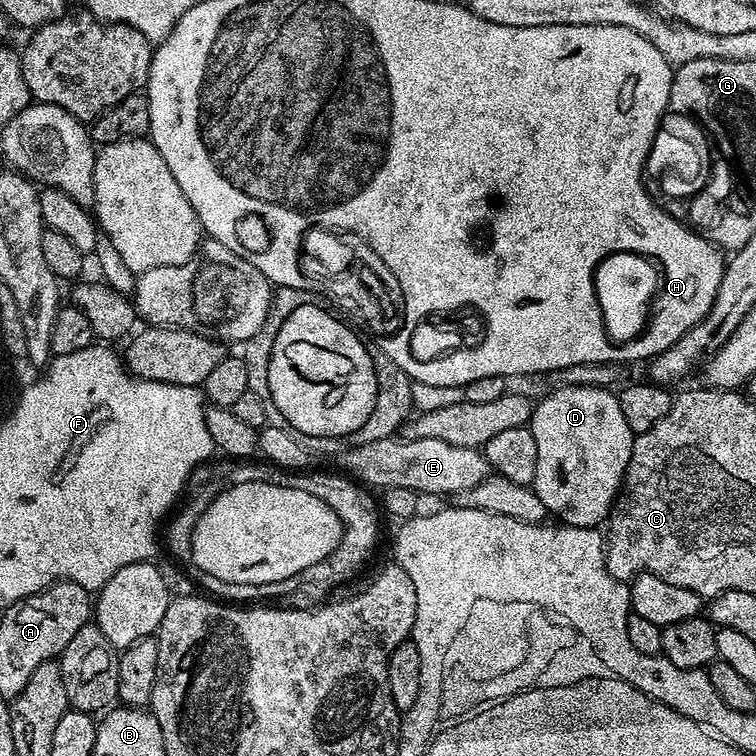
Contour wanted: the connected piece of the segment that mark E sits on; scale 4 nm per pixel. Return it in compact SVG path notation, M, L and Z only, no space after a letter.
M393 438L349 447L342 456L341 468L361 485L414 489L417 494L463 494L490 474L488 460L479 449L458 447L436 439Z

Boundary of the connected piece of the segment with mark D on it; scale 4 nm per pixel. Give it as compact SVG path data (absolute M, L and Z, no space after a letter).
M566 386L565 388L553 388L551 392L544 393L535 401L532 409L532 418L530 427L534 434L534 447L538 449L538 467L534 470L534 478L531 487L542 498L542 506L553 517L557 516L560 524L568 524L571 528L594 528L603 525L608 519L608 513L611 512L616 497L624 482L624 472L628 469L630 454L632 453L632 441L634 433L630 426L626 426L626 417L622 415L622 406L620 405L619 395L615 391L606 388L596 388L595 386Z

